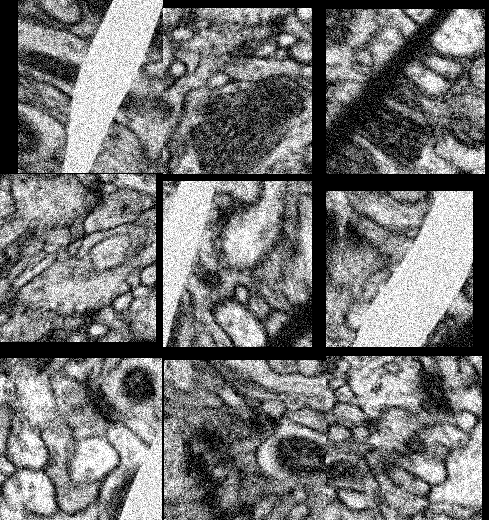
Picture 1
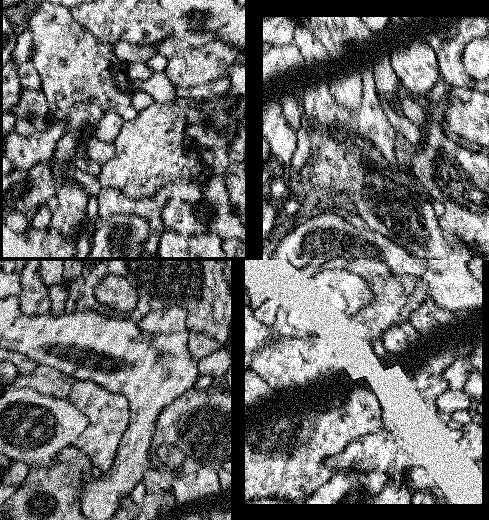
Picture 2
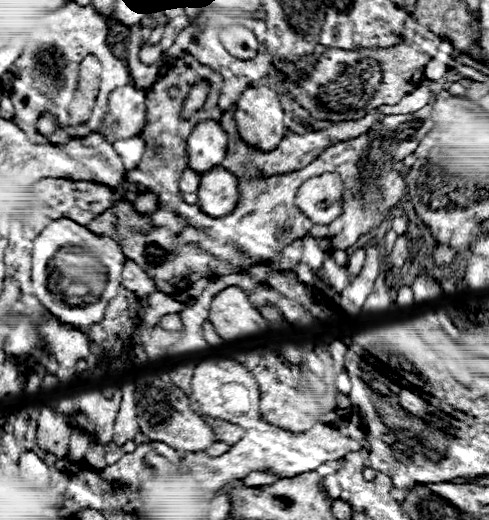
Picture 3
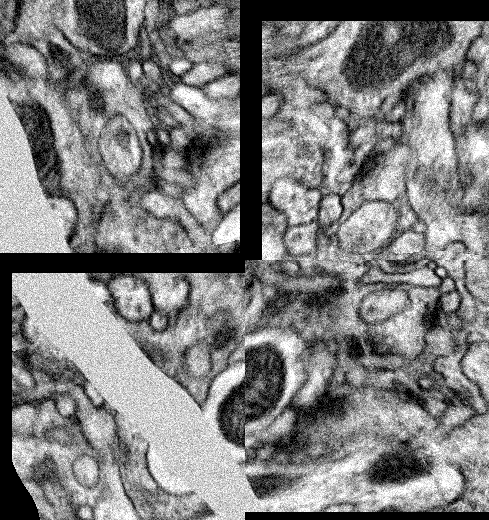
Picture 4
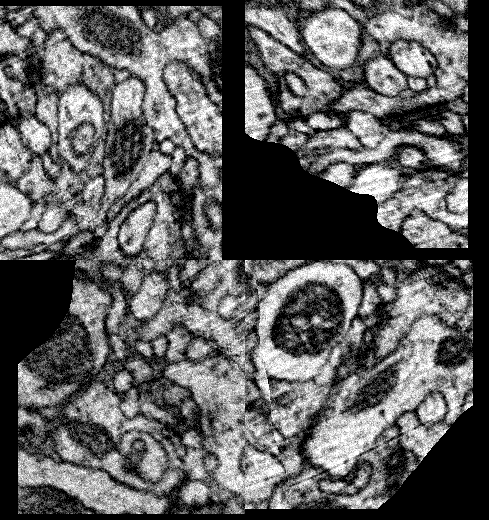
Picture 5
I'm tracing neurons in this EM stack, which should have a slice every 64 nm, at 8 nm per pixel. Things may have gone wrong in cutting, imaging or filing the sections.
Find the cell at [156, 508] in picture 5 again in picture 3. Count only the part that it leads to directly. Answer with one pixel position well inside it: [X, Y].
[294, 151]

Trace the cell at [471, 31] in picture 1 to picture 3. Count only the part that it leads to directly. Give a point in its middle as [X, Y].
[259, 115]

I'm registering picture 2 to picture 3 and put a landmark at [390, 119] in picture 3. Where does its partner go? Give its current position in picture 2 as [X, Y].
[423, 213]

